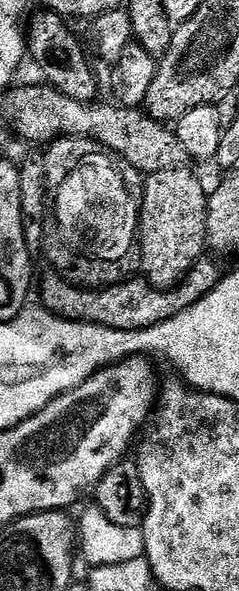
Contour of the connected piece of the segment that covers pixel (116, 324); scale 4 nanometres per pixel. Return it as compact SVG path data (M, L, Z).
M207 259L197 261L176 288L166 290L156 289L147 279L129 279L106 289L85 289L72 284L55 271L49 273L49 277L40 285L43 308L55 313L57 317L65 317L68 321L86 321L111 329L150 329L198 303L198 299L205 297L220 282L222 276L222 270Z

